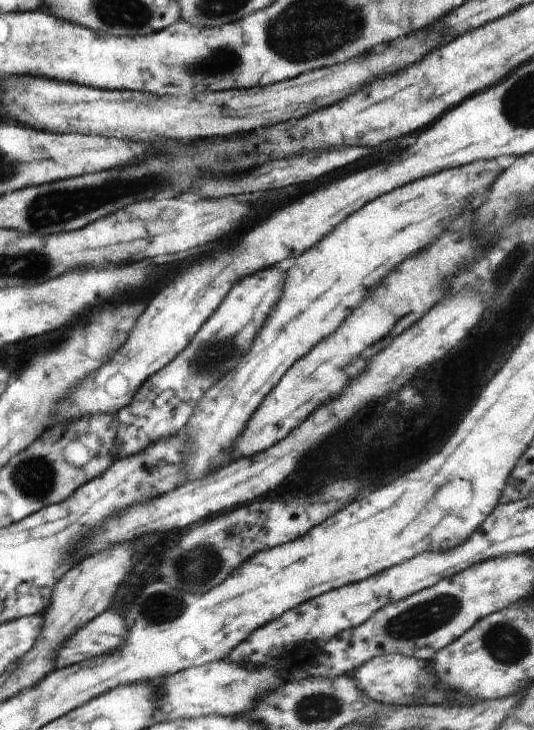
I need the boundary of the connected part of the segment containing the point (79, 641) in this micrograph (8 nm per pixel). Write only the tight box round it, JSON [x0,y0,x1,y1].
[54,608,127,669]

